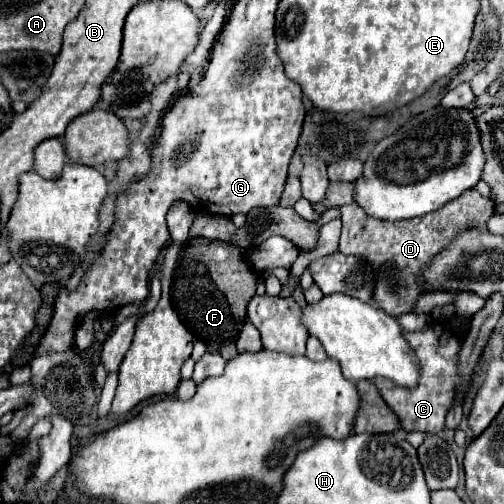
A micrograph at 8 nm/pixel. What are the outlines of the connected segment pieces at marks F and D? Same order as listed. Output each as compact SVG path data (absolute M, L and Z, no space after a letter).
M196 237L186 241L178 267L174 271L172 287L170 287L170 303L176 309L180 321L186 325L186 329L194 335L196 341L202 341L210 353L222 355L226 361L234 359L236 353L236 339L246 323L246 307L248 301L256 295L256 275L248 269L244 261L244 249L222 243L222 241L210 241L204 237Z
M476 189L464 193L464 197L444 205L436 213L428 217L416 217L408 221L382 221L366 215L366 211L352 203L340 207L342 211L342 235L338 243L338 251L344 255L362 257L376 275L372 301L384 309L386 313L400 317L404 313L414 313L416 297L426 293L426 281L422 271L430 265L430 261L442 253L442 247L450 247L454 237L464 231L476 229L486 233L486 223L494 215L496 203L492 199L482 197Z

